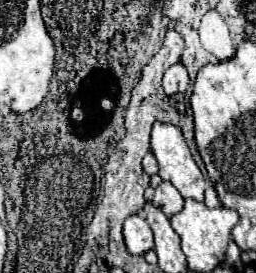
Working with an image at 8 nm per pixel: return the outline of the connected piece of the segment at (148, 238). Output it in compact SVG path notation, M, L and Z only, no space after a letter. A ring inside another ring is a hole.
M129 215L123 225L125 245L131 255L145 255L153 249L153 231L143 215Z

